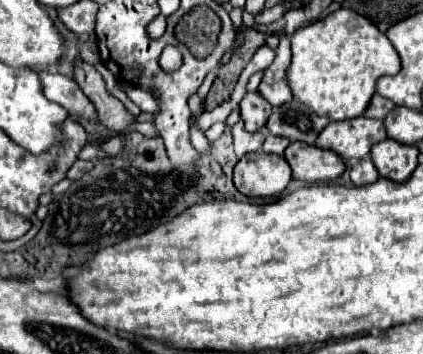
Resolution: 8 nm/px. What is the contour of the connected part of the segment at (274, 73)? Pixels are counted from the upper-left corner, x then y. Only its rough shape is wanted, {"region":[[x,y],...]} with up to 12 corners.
{"region":[[281,38],[275,60],[263,72],[257,92],[281,106],[293,98],[285,70],[291,62],[289,38]]}

